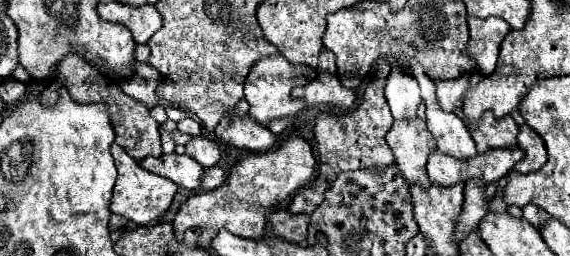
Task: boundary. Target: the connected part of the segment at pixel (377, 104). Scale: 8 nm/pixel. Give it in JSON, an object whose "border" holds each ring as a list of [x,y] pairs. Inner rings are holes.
{"border":[[[377,60],[375,64],[377,78],[373,78],[365,94],[361,98],[361,104],[347,114],[331,114],[331,112],[321,112],[315,122],[315,140],[317,140],[317,152],[319,152],[319,176],[313,184],[301,188],[289,210],[293,214],[311,214],[321,202],[323,202],[323,192],[329,188],[329,184],[335,180],[339,172],[345,170],[357,170],[357,168],[385,168],[395,162],[391,148],[385,142],[385,134],[389,132],[393,124],[393,116],[389,112],[389,104],[383,96],[385,88],[385,78],[389,76],[389,62],[387,60]]]}

